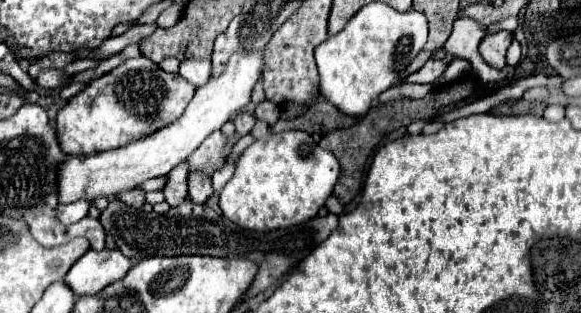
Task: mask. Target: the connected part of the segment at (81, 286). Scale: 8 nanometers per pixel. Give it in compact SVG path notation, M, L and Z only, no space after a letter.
M89 249L65 275L65 283L75 295L93 295L109 283L121 279L133 261L117 249Z

